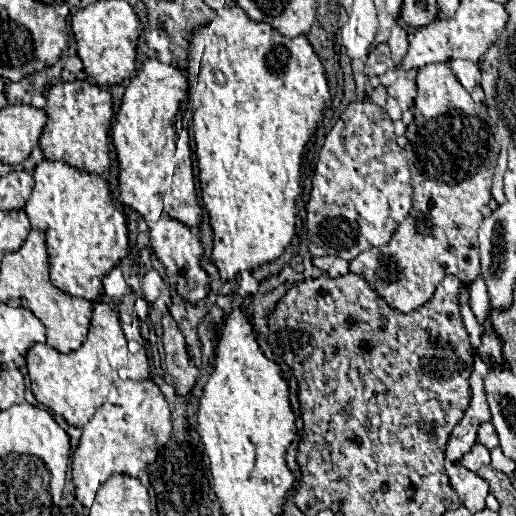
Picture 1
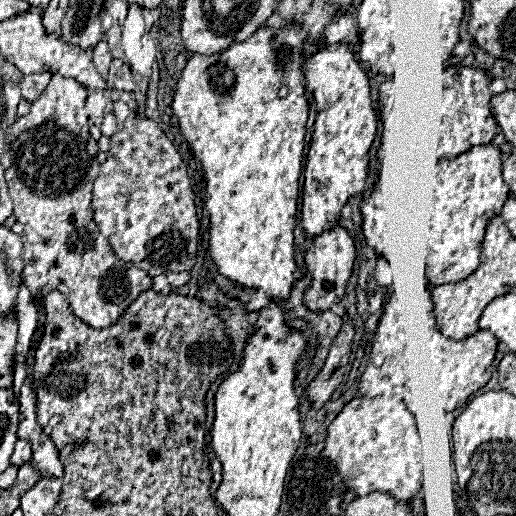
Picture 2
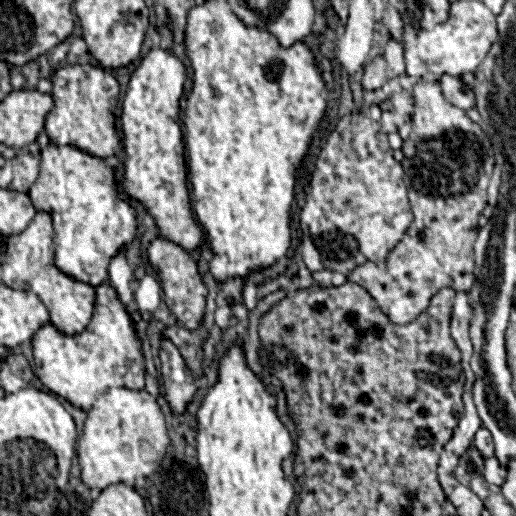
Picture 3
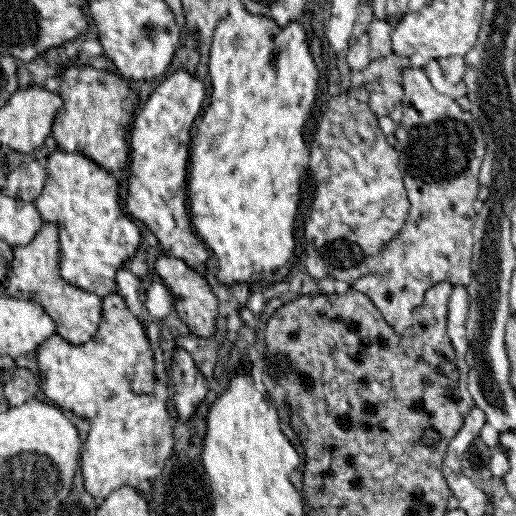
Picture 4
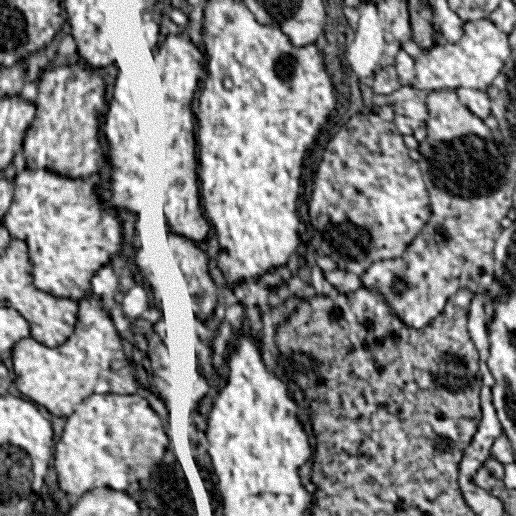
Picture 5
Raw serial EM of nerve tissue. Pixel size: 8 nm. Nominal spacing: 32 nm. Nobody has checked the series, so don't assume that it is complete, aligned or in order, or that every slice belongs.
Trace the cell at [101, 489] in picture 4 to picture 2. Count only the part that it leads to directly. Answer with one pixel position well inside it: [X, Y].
[372, 438]

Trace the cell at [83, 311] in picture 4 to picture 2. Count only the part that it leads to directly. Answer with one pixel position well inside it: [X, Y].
[505, 267]

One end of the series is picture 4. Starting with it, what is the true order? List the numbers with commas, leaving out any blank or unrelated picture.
4, 3, 5, 1, 2

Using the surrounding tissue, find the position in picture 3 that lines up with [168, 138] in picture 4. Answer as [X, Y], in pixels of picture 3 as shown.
[158, 118]

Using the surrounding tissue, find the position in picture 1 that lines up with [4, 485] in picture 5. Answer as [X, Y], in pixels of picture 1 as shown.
[23, 495]

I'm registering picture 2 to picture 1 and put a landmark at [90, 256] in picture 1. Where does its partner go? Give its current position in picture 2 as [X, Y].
[439, 241]

